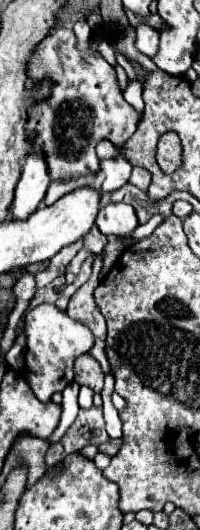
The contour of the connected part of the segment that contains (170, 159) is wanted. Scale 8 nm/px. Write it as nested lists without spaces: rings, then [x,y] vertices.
[[[165,133],[159,139],[157,147],[157,163],[165,173],[173,173],[173,169],[179,169],[181,163],[181,143],[175,133]]]

